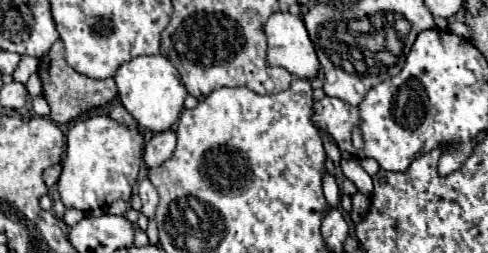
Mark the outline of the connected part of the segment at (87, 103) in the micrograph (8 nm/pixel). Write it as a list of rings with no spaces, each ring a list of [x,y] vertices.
[[[58,40],[50,52],[46,56],[40,58],[40,68],[38,68],[38,74],[42,78],[42,84],[44,84],[44,98],[48,102],[48,106],[52,108],[50,112],[50,118],[58,124],[68,124],[72,120],[76,120],[80,114],[92,110],[92,108],[100,108],[108,102],[112,102],[116,96],[118,96],[118,90],[116,90],[116,82],[112,78],[106,78],[106,80],[94,80],[94,78],[88,78],[84,74],[78,74],[74,68],[70,68],[64,60],[64,46],[62,46],[62,40]]]

